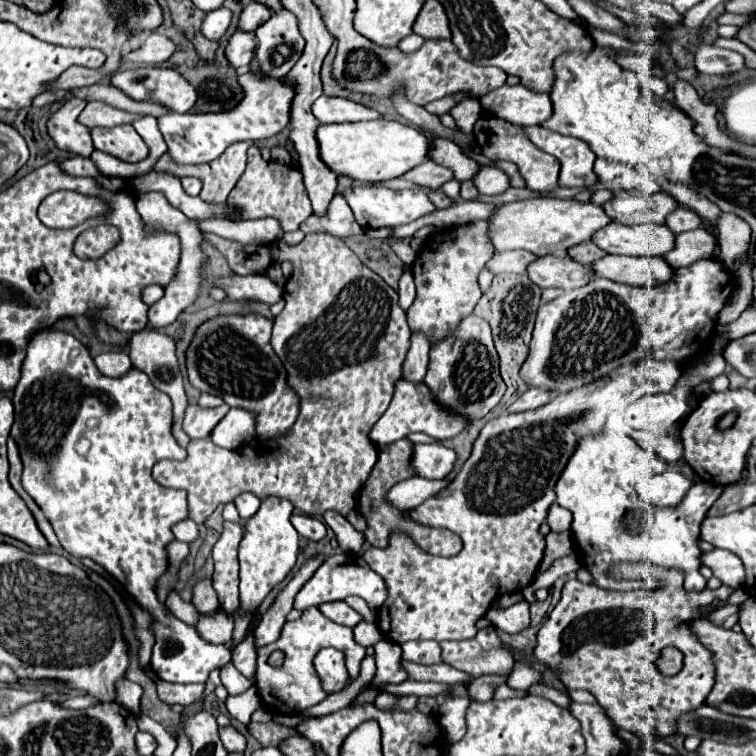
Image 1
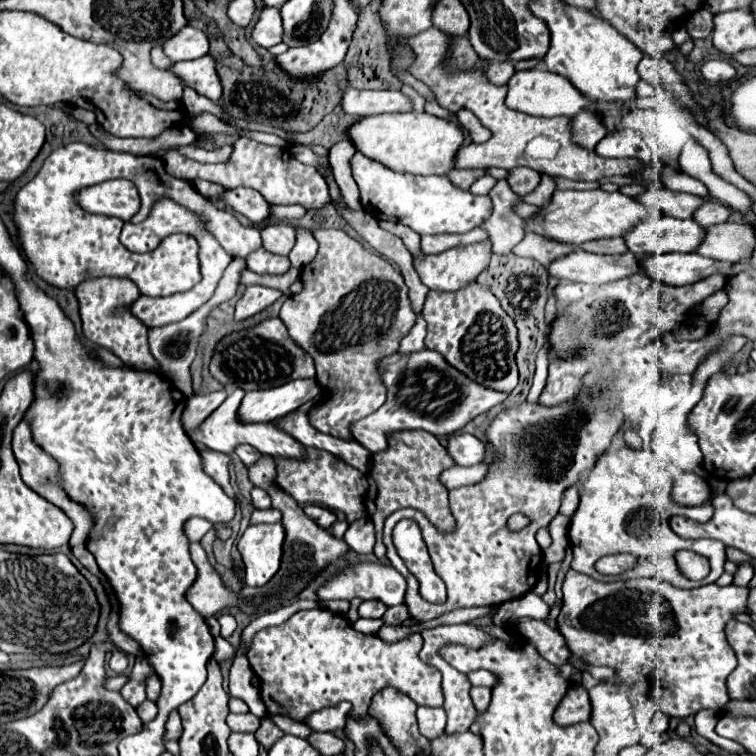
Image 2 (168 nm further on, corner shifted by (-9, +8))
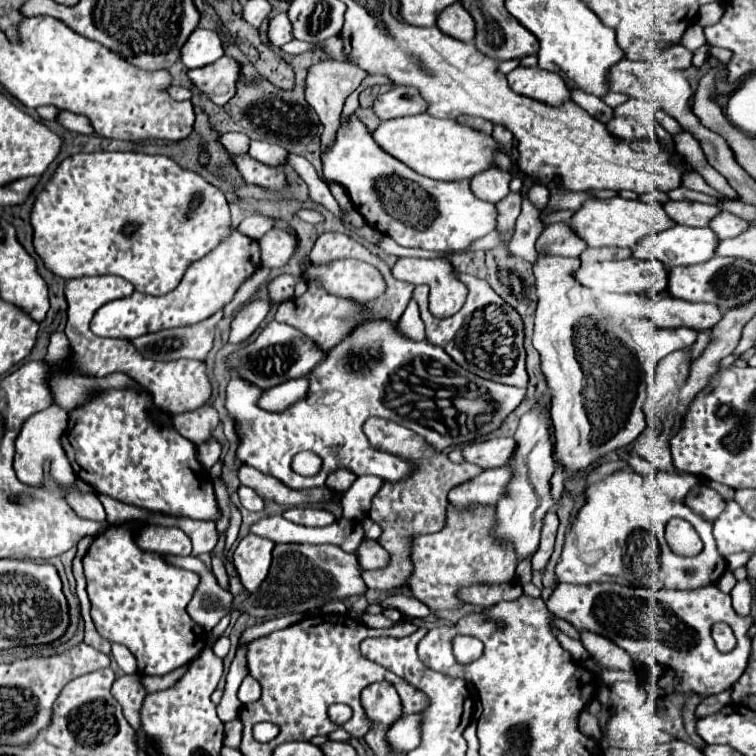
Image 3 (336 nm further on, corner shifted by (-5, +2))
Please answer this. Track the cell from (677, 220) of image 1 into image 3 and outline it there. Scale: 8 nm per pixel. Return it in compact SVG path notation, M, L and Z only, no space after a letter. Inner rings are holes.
M720 211L712 221L710 221L710 229L720 237L720 239L728 239L728 237L738 237L740 233L744 233L744 229L748 229L750 223L728 213L728 211Z

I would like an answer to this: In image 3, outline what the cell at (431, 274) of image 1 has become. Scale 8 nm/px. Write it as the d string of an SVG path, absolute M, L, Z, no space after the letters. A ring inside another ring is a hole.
M402 257L392 267L392 275L400 281L430 287L430 313L438 319L460 311L468 289L456 279L454 267L446 259L410 259Z

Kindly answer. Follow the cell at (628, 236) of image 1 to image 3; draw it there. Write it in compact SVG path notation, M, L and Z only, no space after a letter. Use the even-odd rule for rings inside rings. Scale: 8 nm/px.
M676 225L660 235L646 237L634 249L638 259L658 259L664 261L668 269L678 265L696 265L712 259L716 255L716 245L720 239L710 227L682 227Z

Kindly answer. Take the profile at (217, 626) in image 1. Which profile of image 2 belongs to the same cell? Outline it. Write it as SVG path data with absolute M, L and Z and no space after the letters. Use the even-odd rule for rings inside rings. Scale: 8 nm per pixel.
M220 613L218 615L218 623L220 623L220 627L222 627L222 637L224 639L228 639L234 631L236 631L236 619L230 615L230 613Z

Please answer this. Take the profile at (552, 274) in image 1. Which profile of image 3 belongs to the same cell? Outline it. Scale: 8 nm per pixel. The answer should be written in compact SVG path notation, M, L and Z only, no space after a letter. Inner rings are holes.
M624 259L624 261L604 261L604 263L584 263L576 271L576 279L590 287L592 291L612 291L612 293L652 293L658 295L668 285L668 269L664 263L648 259Z

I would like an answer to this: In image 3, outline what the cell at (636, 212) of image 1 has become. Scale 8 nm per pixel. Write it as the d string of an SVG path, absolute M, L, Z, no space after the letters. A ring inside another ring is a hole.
M668 201L664 203L666 213L678 223L678 225L690 225L690 227L704 227L716 213L720 211L714 205L704 205L696 201Z

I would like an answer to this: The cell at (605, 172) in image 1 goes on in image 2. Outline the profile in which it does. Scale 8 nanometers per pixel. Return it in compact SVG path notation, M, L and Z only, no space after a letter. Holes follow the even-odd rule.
M624 129L624 131L616 131L612 135L606 135L598 145L596 145L596 153L600 157L606 159L640 159L642 163L650 163L652 155L648 145L644 143L642 135L632 131L632 129Z

